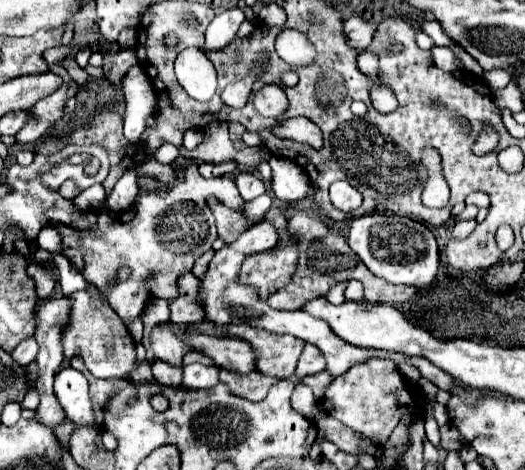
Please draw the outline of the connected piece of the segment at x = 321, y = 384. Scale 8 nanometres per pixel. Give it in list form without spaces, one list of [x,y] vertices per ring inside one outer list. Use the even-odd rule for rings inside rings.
[[[322,370],[322,372],[318,372],[318,374],[312,374],[312,376],[306,376],[302,382],[304,384],[308,384],[308,386],[312,386],[312,390],[314,390],[314,396],[316,398],[322,398],[322,394],[326,392],[326,388],[330,386],[330,382],[334,380],[334,376],[330,376],[330,372],[328,370]]]

